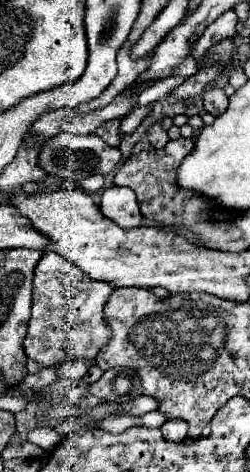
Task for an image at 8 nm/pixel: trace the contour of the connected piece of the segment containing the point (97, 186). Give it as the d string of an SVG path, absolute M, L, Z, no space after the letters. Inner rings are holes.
M94 174L88 176L87 178L82 179L79 182L79 187L88 192L97 192L99 191L104 184L104 177L100 174ZM95 179L95 182L94 182Z

